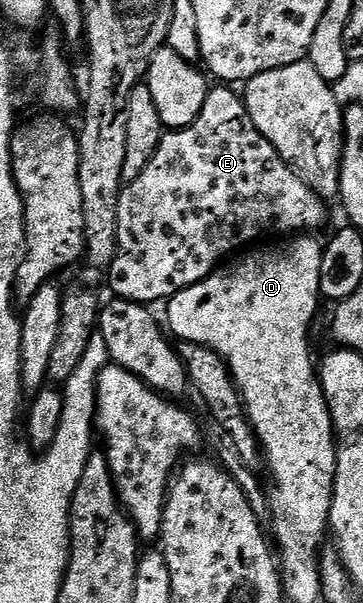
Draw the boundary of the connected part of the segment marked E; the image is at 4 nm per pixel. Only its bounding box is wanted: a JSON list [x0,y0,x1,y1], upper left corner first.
[109,88,327,303]

